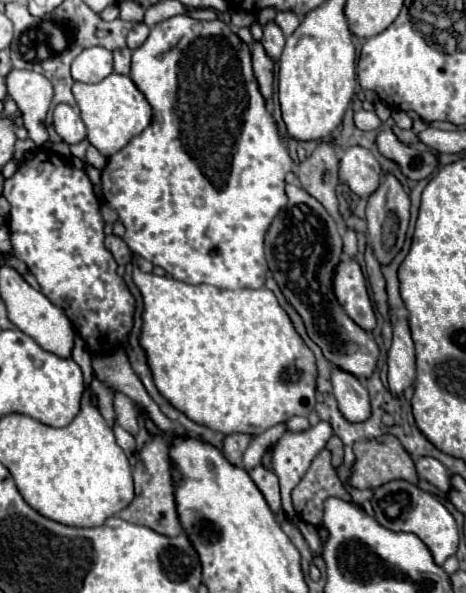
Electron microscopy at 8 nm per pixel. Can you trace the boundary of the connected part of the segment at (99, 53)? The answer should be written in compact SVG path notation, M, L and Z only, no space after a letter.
M105 47L85 49L71 65L71 75L81 83L99 83L113 73L113 53Z

